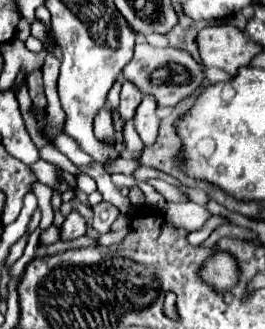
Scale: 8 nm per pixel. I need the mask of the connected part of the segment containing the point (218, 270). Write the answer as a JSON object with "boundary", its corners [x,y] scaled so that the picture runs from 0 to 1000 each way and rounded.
{"boundary":[[[823,760],[762,802],[755,845],[785,857],[785,869],[800,869],[808,881],[830,881],[830,888],[875,881],[875,869],[891,869],[906,845],[898,790],[868,766]]]}

